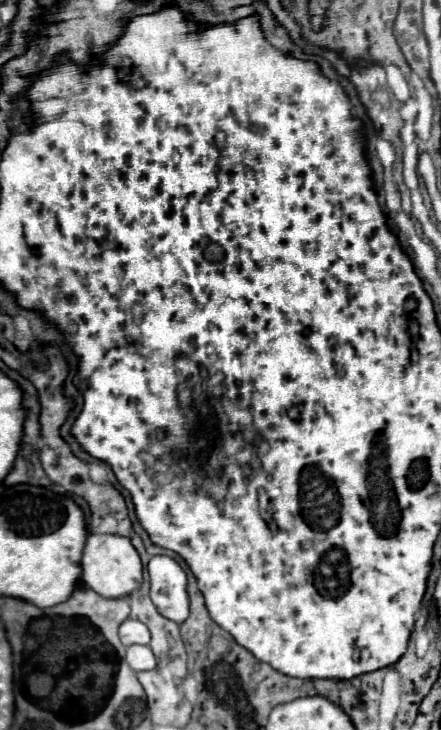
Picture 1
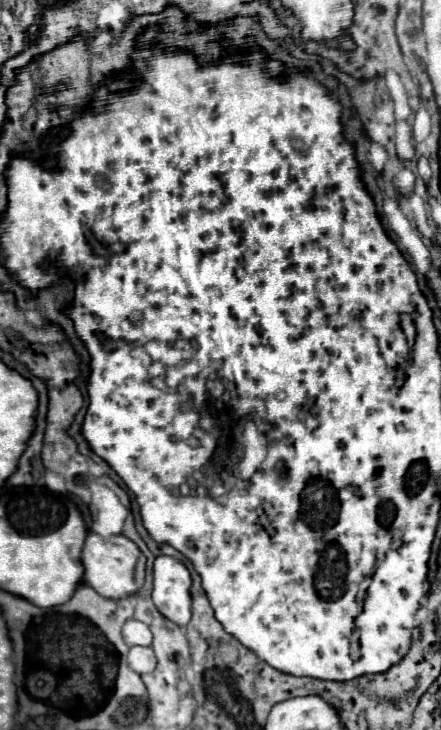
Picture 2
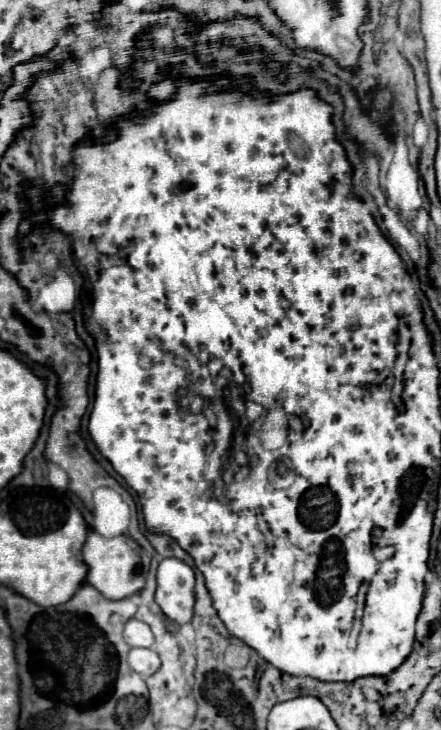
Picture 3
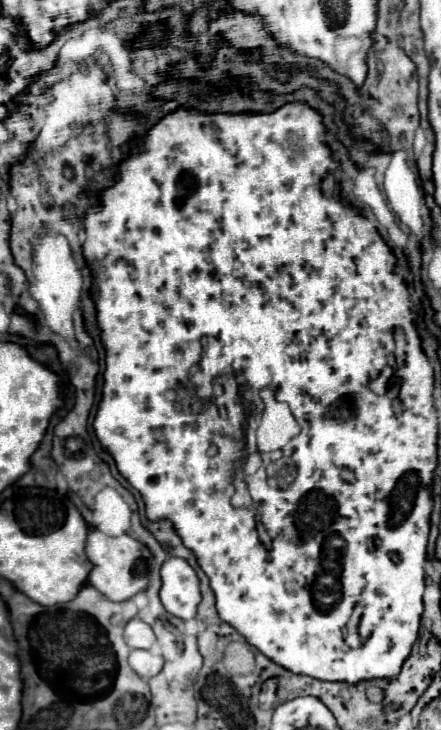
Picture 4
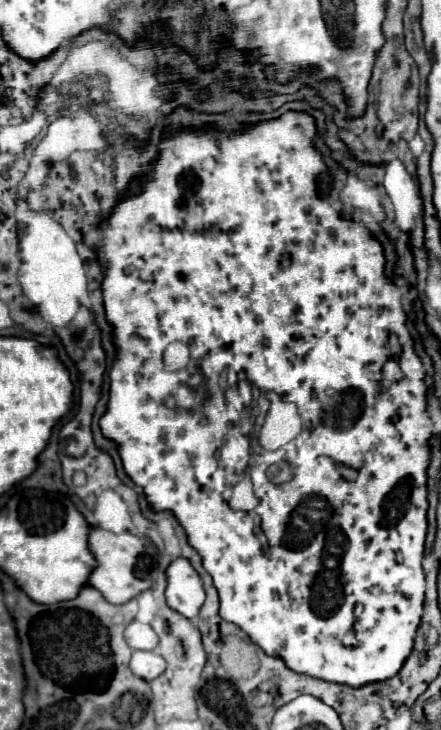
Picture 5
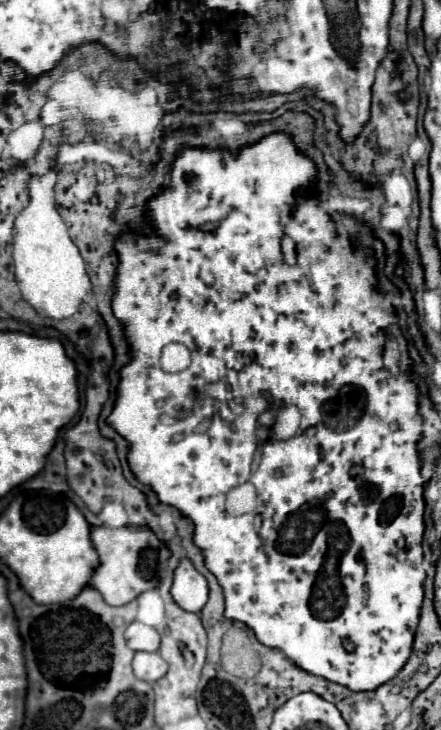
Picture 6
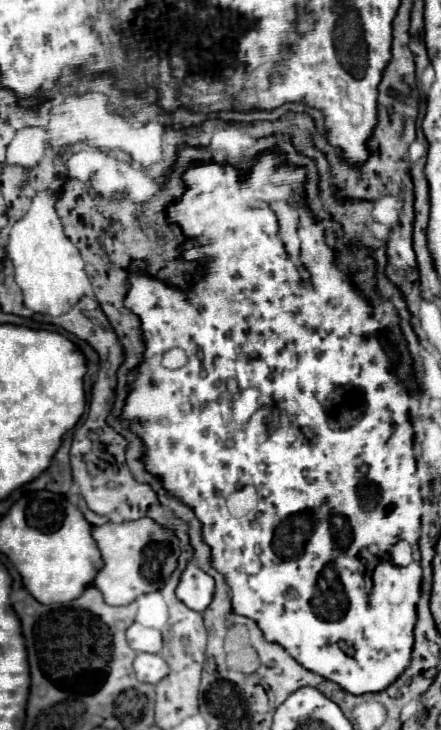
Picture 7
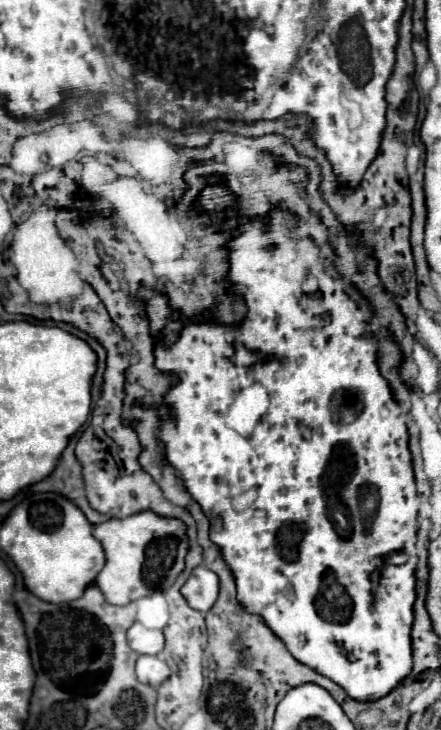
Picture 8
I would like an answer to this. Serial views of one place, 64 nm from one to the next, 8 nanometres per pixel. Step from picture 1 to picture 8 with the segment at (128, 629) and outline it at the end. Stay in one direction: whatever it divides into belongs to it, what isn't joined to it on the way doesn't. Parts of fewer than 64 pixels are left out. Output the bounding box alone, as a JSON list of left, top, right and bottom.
[128,622,164,656]

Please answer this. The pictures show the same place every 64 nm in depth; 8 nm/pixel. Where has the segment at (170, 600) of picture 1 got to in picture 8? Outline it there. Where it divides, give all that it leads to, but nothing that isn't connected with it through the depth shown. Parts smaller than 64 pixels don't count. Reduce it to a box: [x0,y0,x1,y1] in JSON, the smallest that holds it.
[182,564,220,612]

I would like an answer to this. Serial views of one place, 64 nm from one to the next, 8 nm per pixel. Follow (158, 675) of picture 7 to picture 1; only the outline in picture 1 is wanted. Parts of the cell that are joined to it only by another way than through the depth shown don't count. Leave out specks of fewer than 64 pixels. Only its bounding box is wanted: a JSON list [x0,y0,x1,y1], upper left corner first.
[126,646,156,672]

